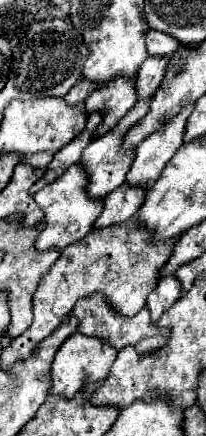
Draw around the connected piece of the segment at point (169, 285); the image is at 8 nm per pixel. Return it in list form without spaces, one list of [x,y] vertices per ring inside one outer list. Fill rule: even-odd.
[[[167,276],[167,280],[159,280],[157,288],[147,298],[147,308],[151,312],[151,324],[157,324],[159,316],[173,306],[181,296],[181,284],[175,282],[175,276]]]

